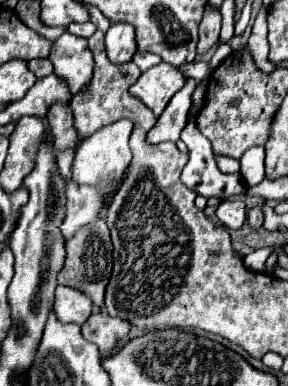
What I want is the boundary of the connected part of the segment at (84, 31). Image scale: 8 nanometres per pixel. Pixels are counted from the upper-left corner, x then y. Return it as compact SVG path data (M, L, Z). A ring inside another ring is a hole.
M73 23L71 27L67 27L67 31L71 33L71 35L77 35L77 37L85 37L85 39L89 39L93 33L95 33L95 25L93 23Z

